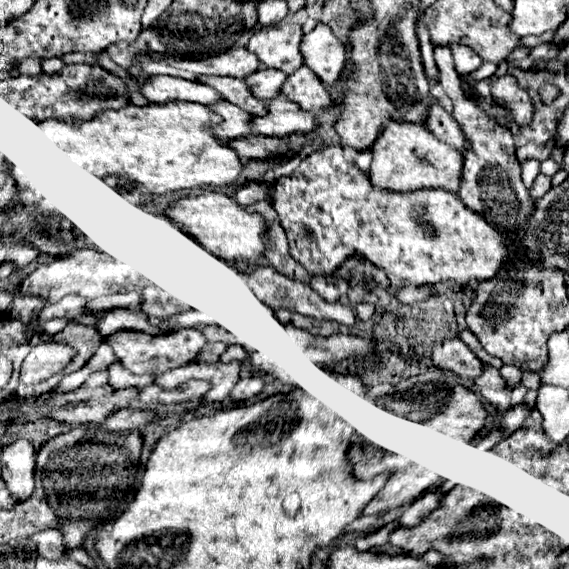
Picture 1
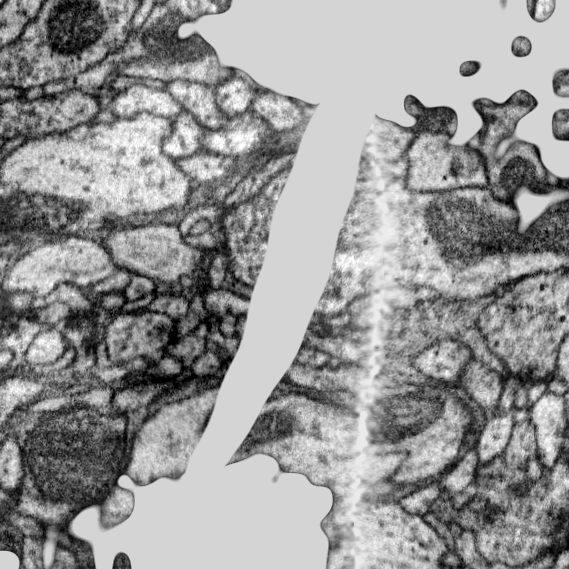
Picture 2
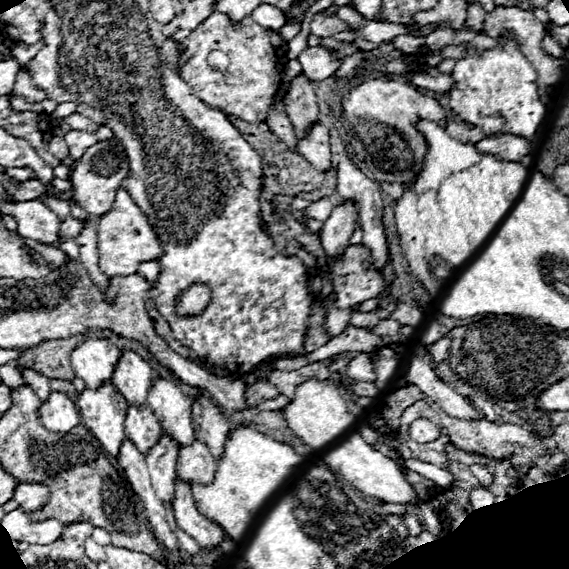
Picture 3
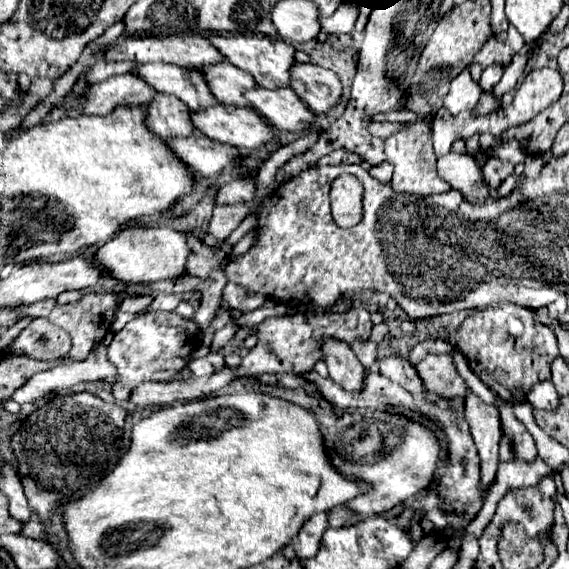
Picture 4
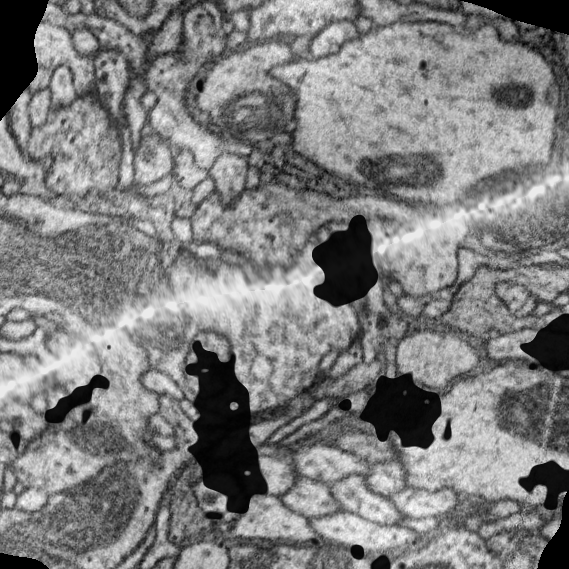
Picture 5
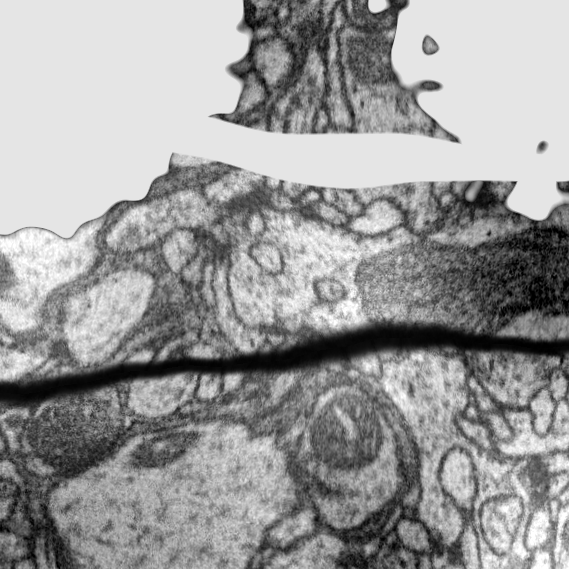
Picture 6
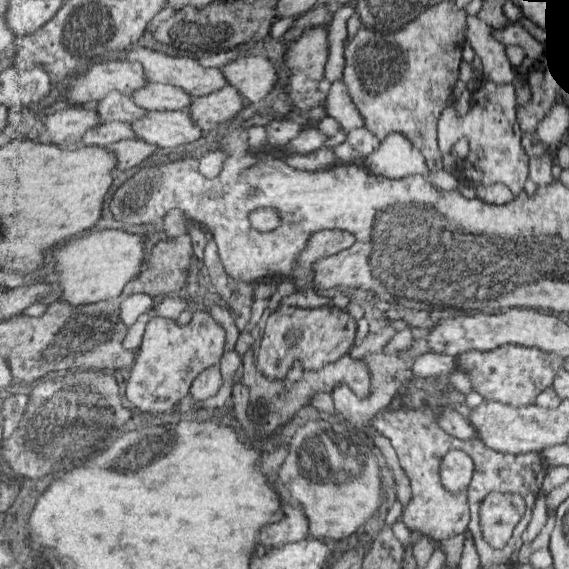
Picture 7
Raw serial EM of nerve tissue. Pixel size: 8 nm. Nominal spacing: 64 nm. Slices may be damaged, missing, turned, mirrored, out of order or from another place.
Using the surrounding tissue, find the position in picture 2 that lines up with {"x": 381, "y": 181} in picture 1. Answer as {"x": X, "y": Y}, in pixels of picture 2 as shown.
{"x": 414, "y": 191}

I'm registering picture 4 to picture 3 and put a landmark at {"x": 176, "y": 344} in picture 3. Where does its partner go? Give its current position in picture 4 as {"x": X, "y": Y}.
{"x": 316, "y": 167}

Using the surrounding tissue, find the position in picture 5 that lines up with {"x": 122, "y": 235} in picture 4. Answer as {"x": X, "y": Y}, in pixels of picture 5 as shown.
{"x": 445, "y": 380}

